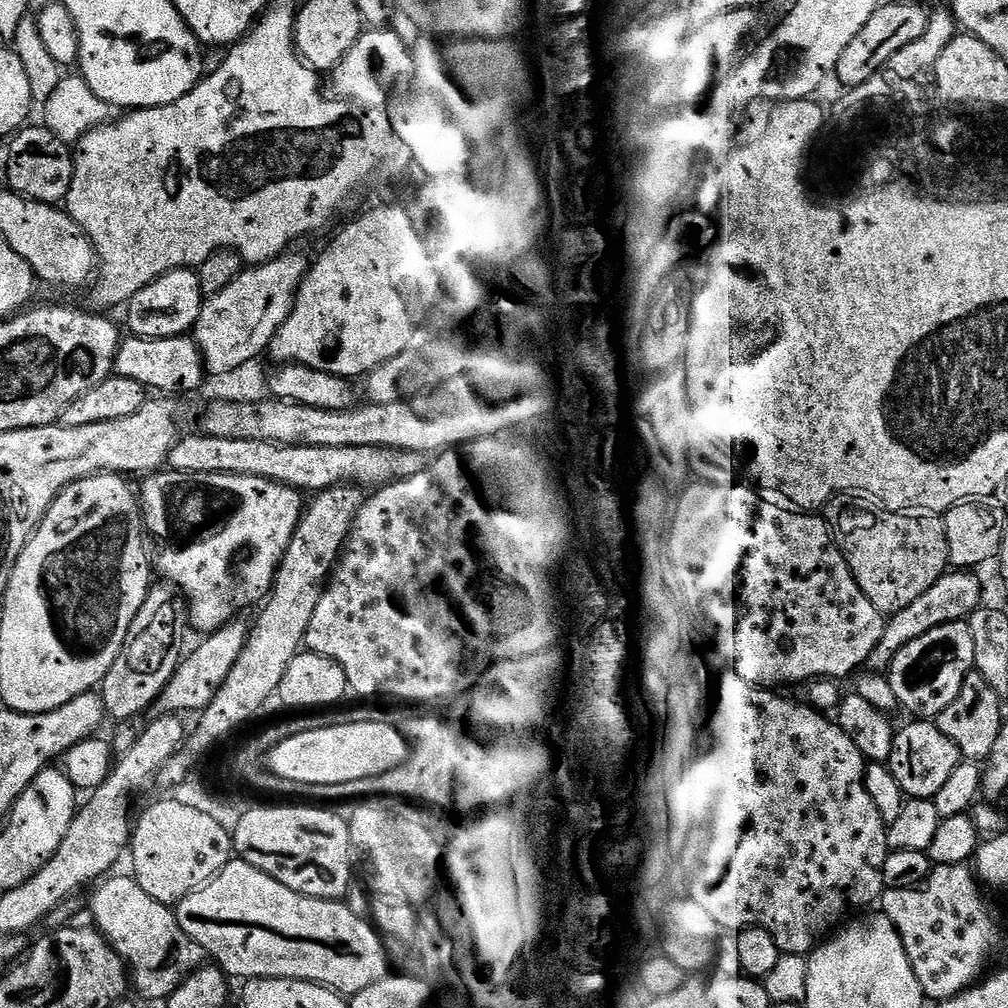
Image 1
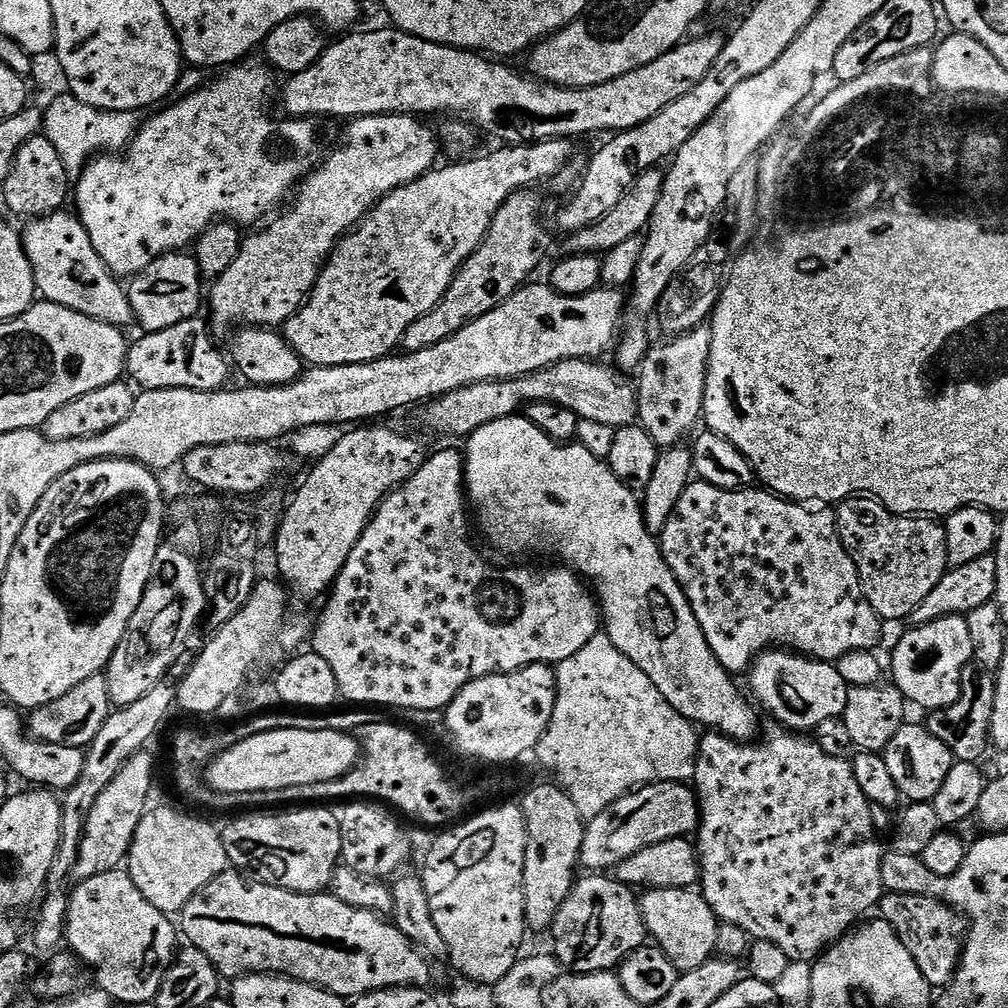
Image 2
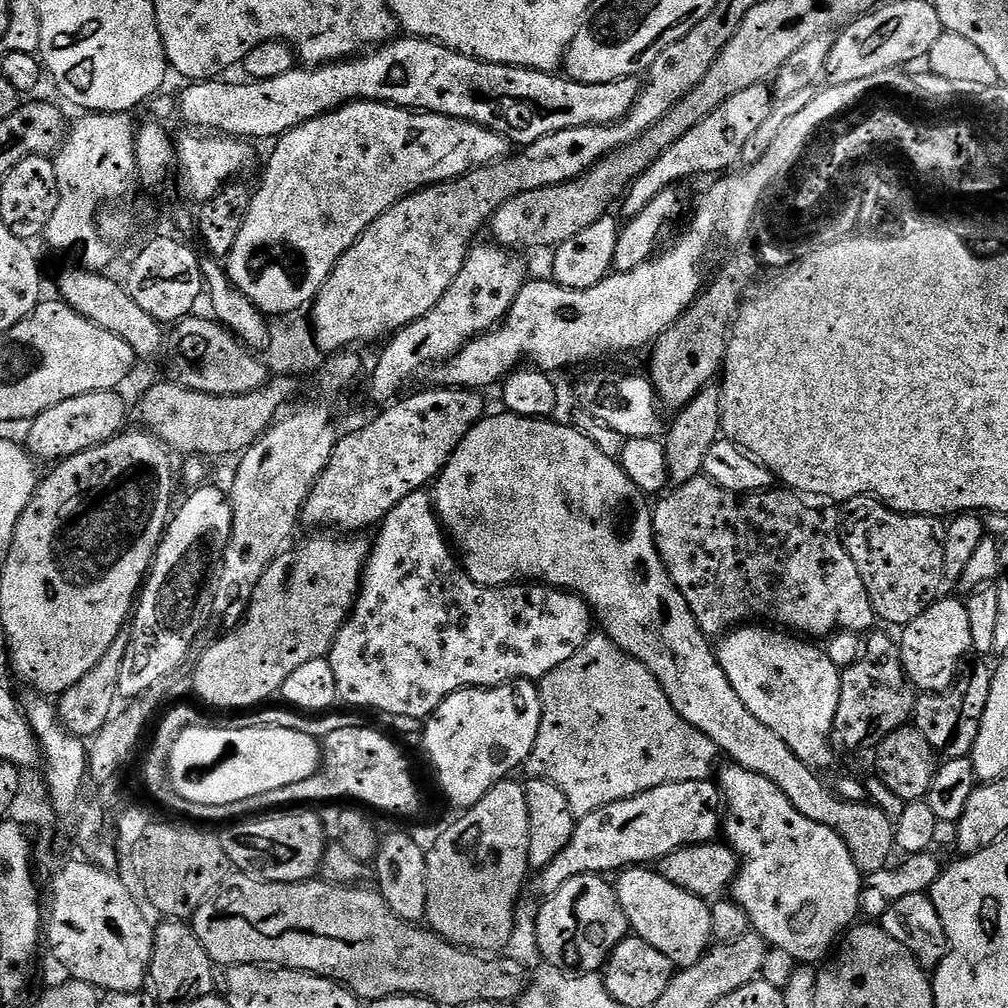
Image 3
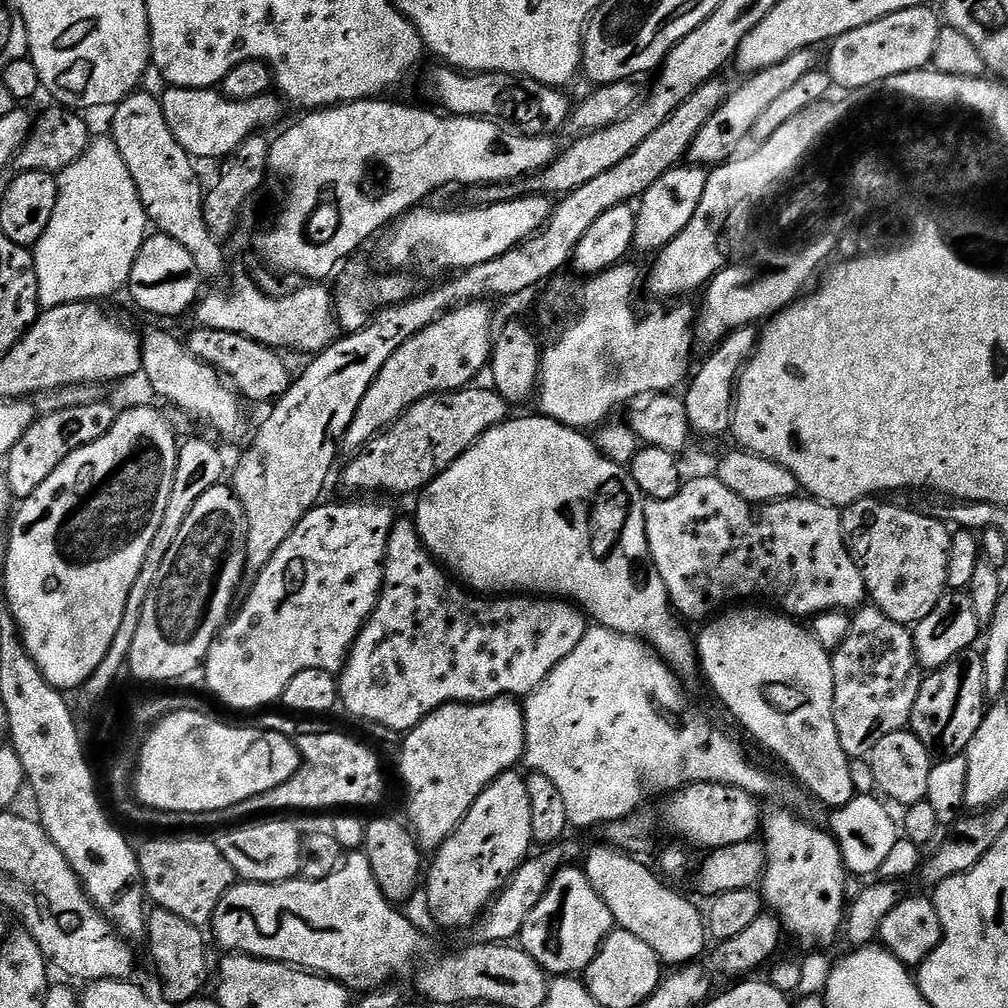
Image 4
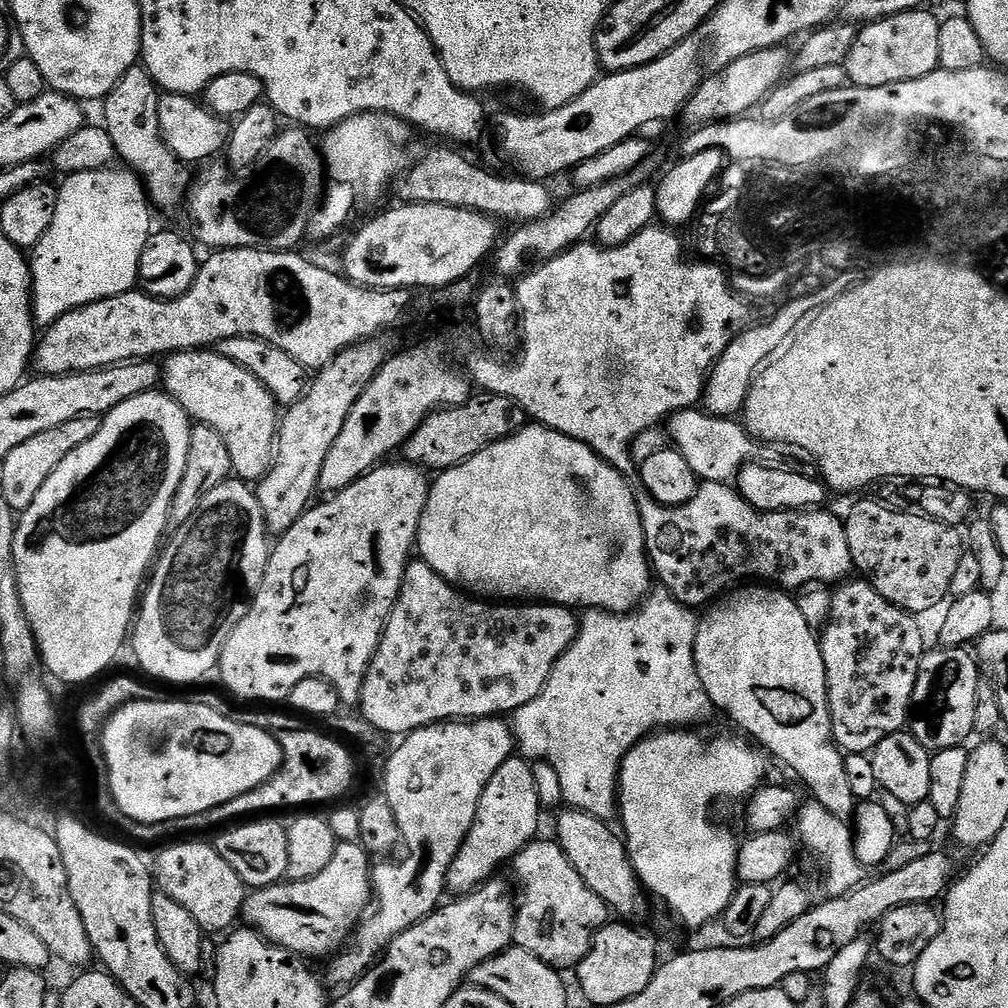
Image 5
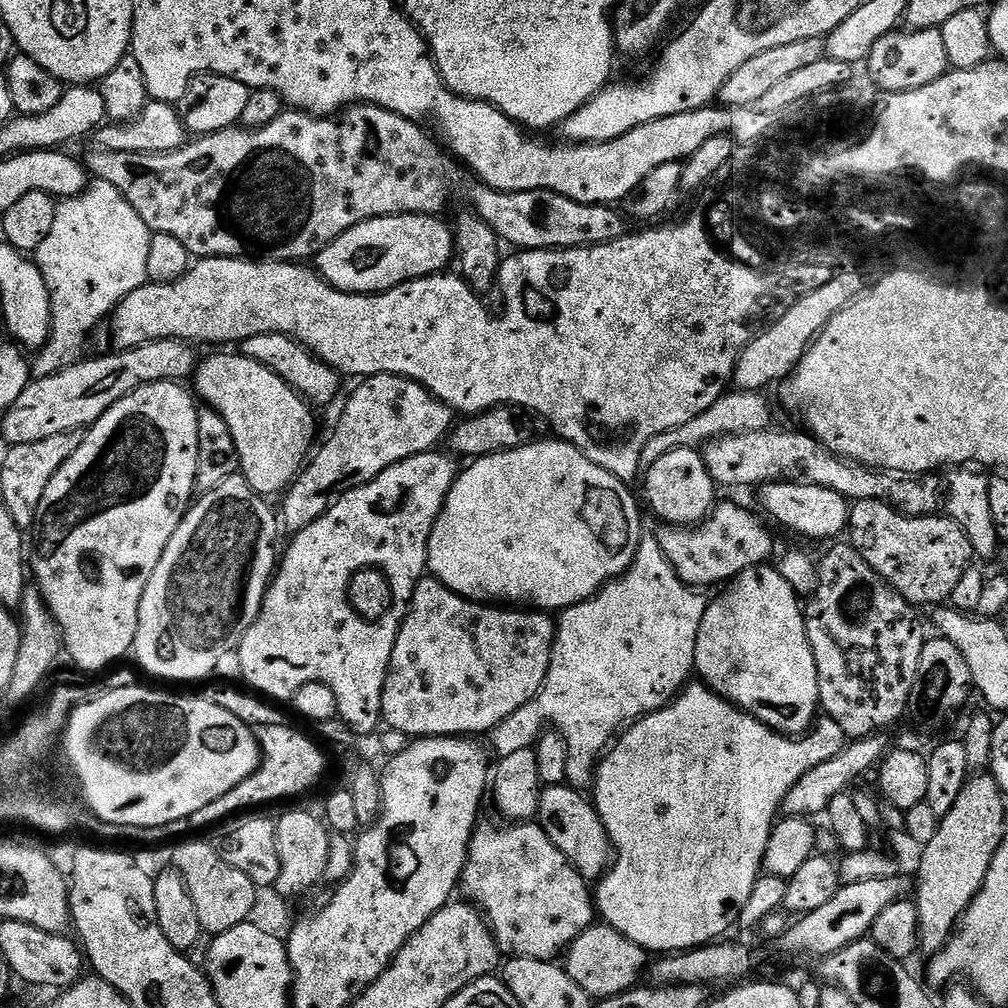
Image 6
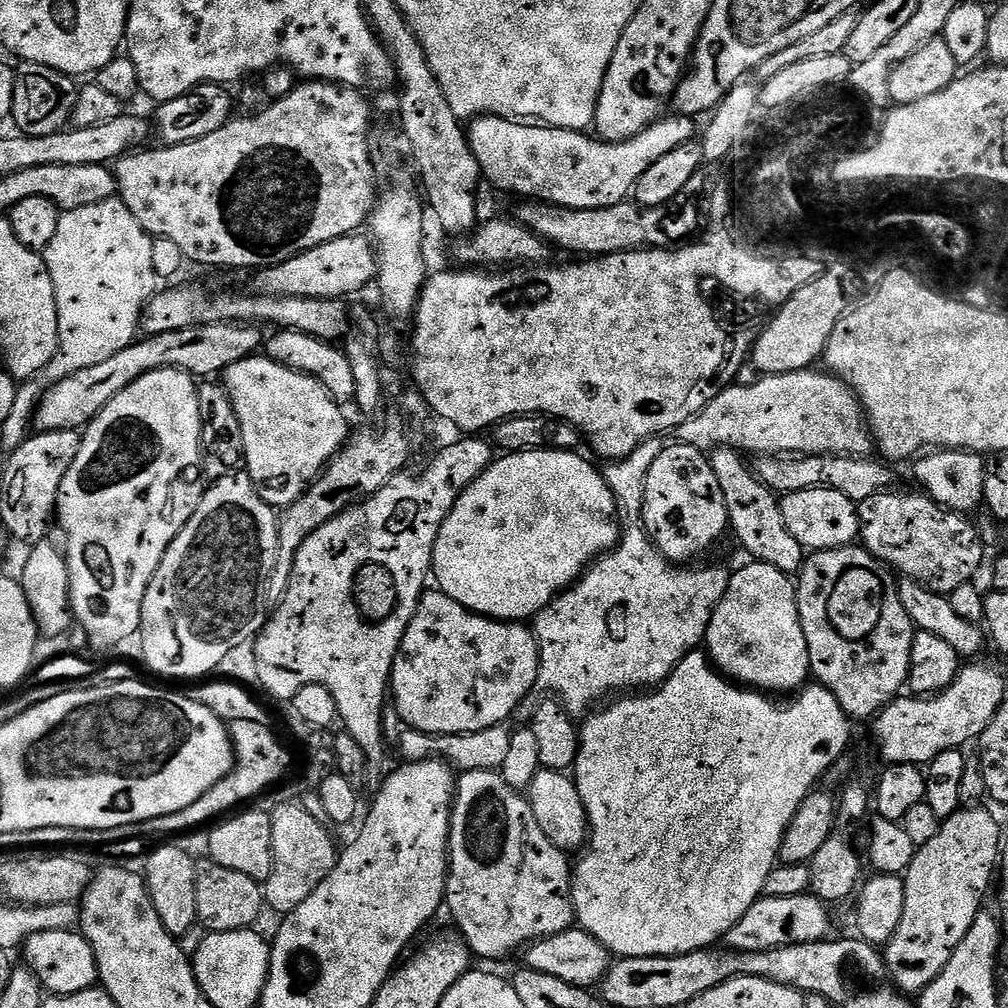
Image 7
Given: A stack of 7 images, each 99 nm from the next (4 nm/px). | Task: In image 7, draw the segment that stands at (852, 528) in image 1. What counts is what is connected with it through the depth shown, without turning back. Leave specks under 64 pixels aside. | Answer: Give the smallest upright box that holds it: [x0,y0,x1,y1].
[859,491,985,594]

